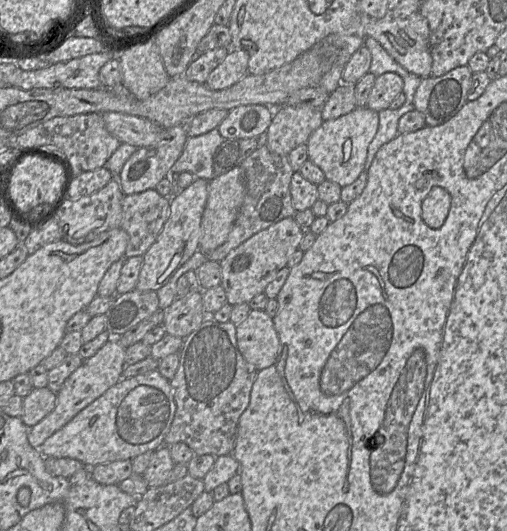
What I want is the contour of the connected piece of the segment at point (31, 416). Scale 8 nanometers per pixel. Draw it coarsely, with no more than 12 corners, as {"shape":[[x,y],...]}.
{"shape":[[33,388],[23,398],[23,423],[32,428],[54,410],[57,393]]}

